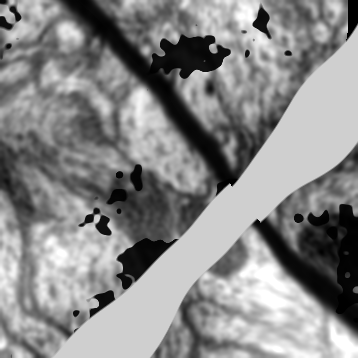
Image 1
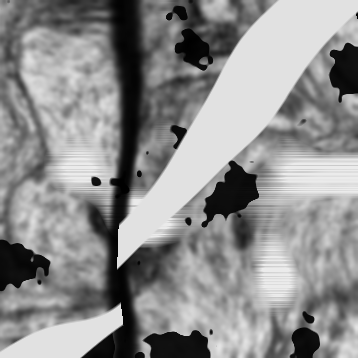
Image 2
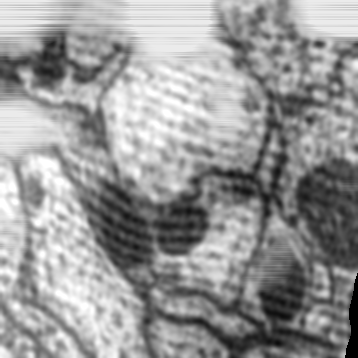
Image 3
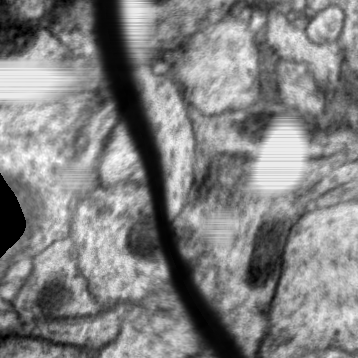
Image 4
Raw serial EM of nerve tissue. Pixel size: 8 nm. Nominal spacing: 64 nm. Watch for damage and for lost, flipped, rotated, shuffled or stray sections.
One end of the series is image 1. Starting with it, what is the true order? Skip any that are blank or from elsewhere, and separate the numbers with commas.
1, 3, 4, 2

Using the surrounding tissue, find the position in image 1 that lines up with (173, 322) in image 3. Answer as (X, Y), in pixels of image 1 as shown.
(211, 344)

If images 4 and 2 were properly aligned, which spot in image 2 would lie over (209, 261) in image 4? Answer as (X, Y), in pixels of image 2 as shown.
(192, 230)

